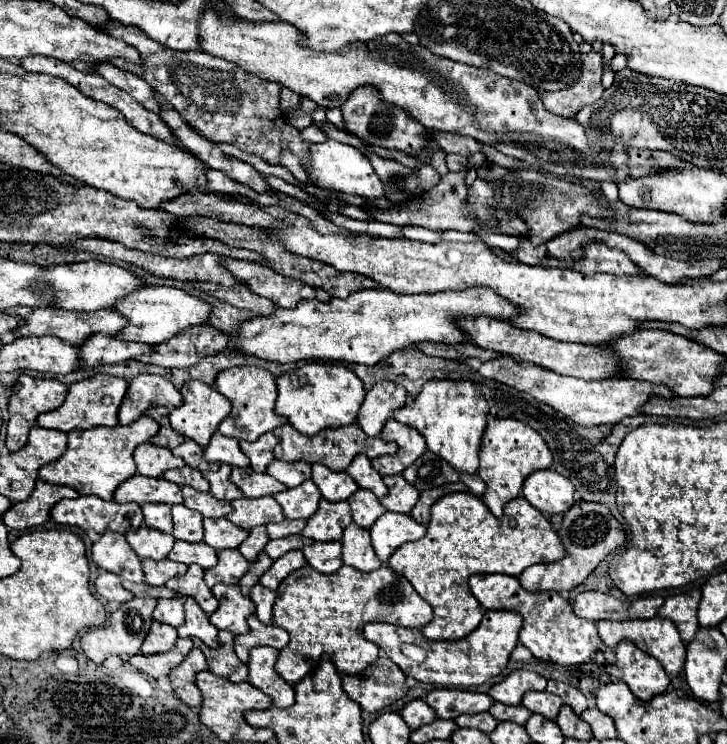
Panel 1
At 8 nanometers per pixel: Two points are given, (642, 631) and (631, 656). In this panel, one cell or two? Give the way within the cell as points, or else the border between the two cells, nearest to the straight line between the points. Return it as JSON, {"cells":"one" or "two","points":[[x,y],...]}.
{"cells":"two","points":[[614,648],[617,648],[617,645],[622,640],[629,640],[641,651],[657,659],[661,667],[667,672],[667,675],[670,676]]}

